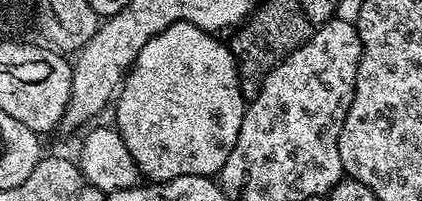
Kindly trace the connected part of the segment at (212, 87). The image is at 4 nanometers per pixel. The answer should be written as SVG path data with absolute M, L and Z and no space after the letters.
M177 22L168 28L164 28L164 32L152 36L152 40L148 40L148 44L144 44L144 48L140 48L140 56L136 56L134 65L130 67L116 95L118 107L114 110L115 120L113 119L113 121L116 123L117 132L124 140L128 152L132 152L132 160L136 160L139 175L146 177L147 174L150 177L147 179L151 183L176 180L180 176L217 175L221 171L222 165L228 160L228 152L232 152L232 144L236 144L236 136L240 136L240 124L246 115L248 102L247 99L242 97L242 89L238 83L238 69L234 63L230 47L223 39L221 42L218 38L221 37L187 22Z

